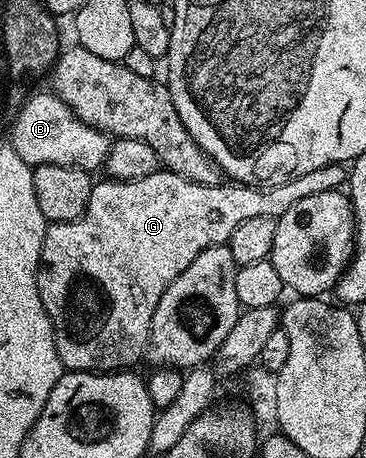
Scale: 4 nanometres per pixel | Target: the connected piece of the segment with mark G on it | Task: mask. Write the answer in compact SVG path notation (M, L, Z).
M342 164L326 165L297 179L289 179L289 183L270 187L189 183L189 179L181 179L181 175L166 171L132 181L102 180L92 184L89 203L83 214L72 221L48 224L41 243L37 291L53 323L57 355L67 371L113 373L135 367L139 360L144 360L153 311L157 311L161 295L165 295L169 283L173 283L173 279L177 279L177 275L181 275L181 271L185 271L205 247L228 244L233 231L237 231L245 219L278 219L293 207L293 203L301 203L301 199L309 199L309 195L342 190L348 184L349 173Z

